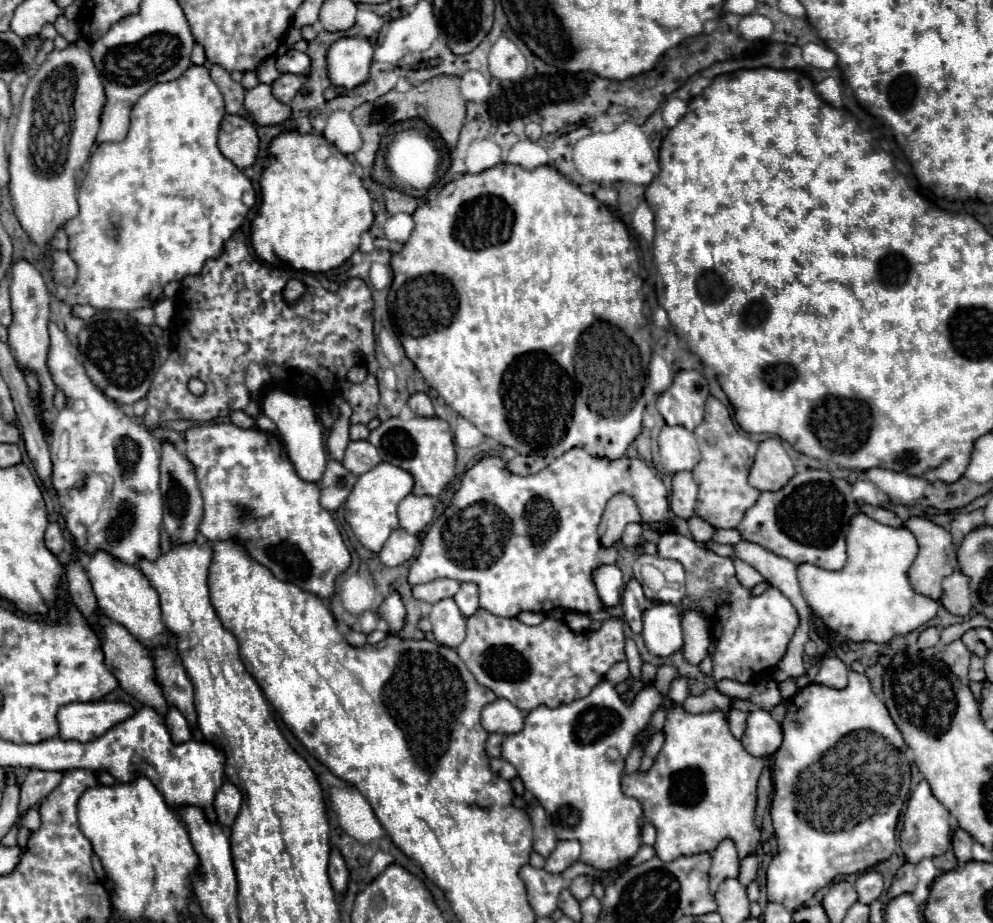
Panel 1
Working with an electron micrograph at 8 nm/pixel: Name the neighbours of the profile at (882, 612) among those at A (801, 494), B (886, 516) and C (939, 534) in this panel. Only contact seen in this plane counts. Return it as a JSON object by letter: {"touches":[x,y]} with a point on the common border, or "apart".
{"A":{"touches":[845,551]},"B":{"touches":[879,521]},"C":{"touches":[912,564]}}

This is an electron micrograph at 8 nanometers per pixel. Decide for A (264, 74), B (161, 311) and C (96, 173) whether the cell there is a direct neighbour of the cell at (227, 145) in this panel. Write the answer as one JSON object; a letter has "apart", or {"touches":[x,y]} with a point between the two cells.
{"A":"apart","B":"apart","C":{"touches":[222,153]}}

